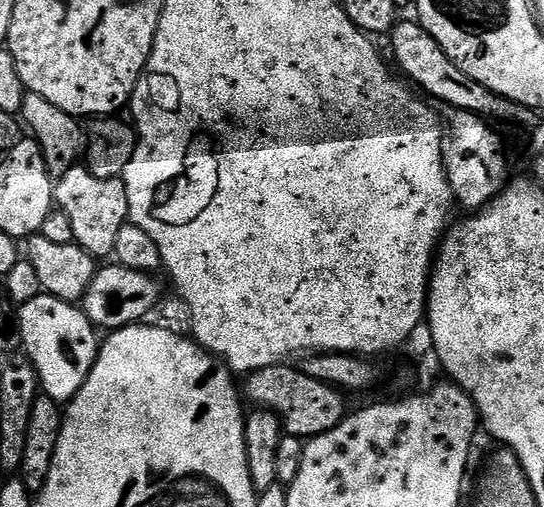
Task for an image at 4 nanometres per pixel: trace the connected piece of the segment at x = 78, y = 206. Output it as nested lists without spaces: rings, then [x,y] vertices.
[[[79,163],[57,178],[54,199],[57,208],[62,209],[64,215],[68,215],[77,245],[96,259],[109,258],[116,247],[116,235],[120,235],[120,227],[128,224],[130,215],[128,191],[121,177],[100,179],[92,175],[92,171],[85,164]]]

